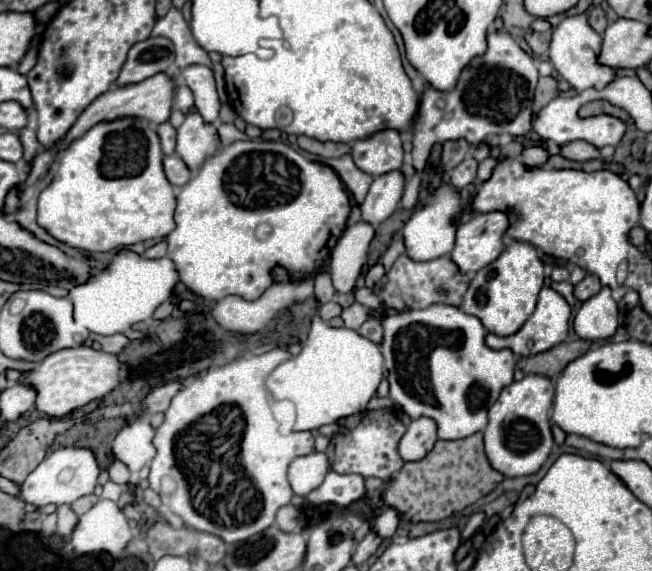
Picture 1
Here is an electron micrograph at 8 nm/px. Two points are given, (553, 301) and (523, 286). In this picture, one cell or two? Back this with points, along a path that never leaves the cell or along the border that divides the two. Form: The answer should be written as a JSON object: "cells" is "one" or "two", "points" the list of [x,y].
{"cells":"two","points":[[488,333],[498,334],[499,336],[515,334],[535,311],[539,292],[546,285]]}

